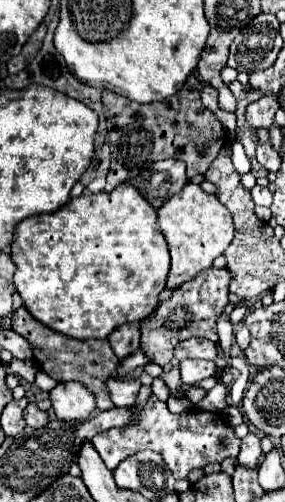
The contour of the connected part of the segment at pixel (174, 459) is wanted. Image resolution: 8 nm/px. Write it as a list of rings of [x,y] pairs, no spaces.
[[[156,396],[148,398],[148,404],[140,410],[140,416],[134,424],[96,434],[92,438],[92,444],[98,450],[98,454],[102,456],[108,470],[114,470],[122,460],[132,456],[134,452],[140,452],[146,448],[160,452],[176,480],[186,478],[190,470],[204,468],[210,462],[222,462],[228,456],[236,458],[240,450],[240,438],[234,436],[232,428],[224,424],[220,414],[204,412],[198,408],[184,410],[182,414],[172,414],[166,402],[158,400]]]

